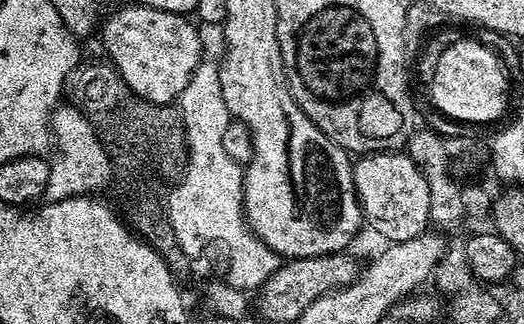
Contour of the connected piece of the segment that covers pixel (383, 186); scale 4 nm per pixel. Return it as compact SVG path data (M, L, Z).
M382 152L358 157L353 168L353 183L364 221L387 236L390 244L426 233L430 225L427 180L423 180L420 168L409 159L408 153Z

